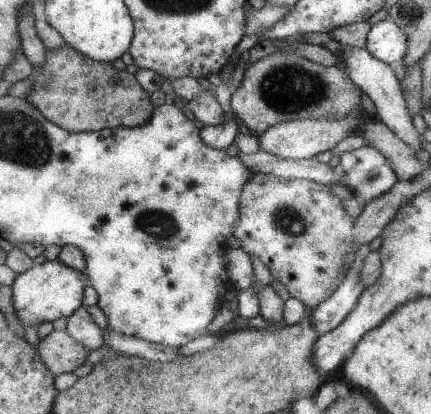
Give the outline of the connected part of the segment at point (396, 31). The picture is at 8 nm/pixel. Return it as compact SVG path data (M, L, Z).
M386 17L371 27L366 48L376 59L395 65L402 63L408 54L409 41L406 31L391 17Z

